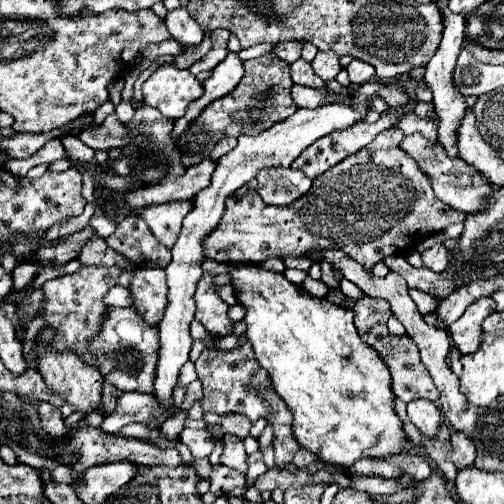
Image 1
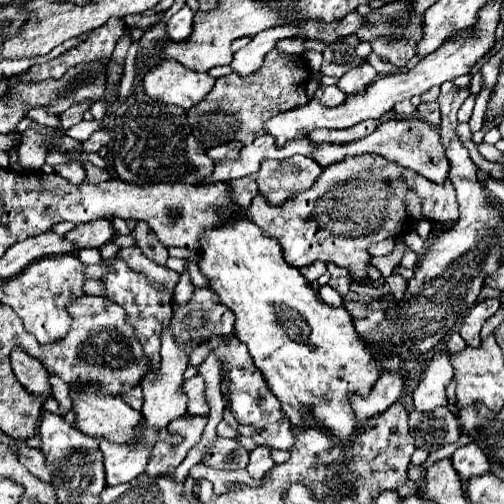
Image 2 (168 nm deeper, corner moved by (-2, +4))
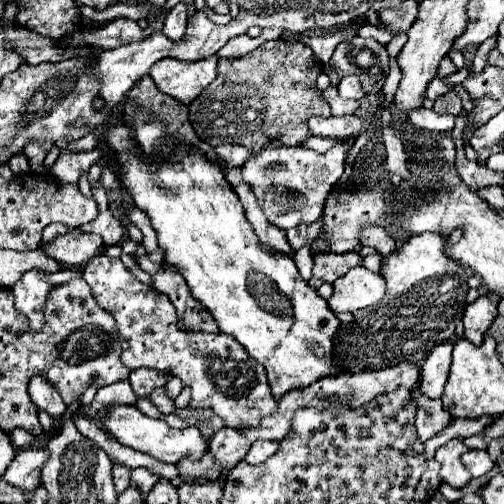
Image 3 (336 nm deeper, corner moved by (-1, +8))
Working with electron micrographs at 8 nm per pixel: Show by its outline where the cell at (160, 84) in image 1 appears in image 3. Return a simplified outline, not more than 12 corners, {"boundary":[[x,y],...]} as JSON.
{"boundary":[[216,56],[158,60],[160,92],[190,104],[216,78]]}

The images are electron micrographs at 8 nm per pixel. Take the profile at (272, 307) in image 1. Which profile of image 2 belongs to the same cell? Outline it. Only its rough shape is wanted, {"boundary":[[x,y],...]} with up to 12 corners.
{"boundary":[[235,210],[201,274],[293,426],[351,444],[379,376],[345,308]]}

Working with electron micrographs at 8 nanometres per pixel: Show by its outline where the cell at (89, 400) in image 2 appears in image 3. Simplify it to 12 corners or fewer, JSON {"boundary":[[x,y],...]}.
{"boundary":[[110,406],[102,426],[120,444],[178,464],[208,448],[198,428],[170,428],[136,406]]}

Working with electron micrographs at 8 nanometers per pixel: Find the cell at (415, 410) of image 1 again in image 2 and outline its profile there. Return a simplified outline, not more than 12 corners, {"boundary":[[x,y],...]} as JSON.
{"boundary":[[433,354],[413,390],[413,404],[429,412],[447,404],[453,380],[449,354]]}

